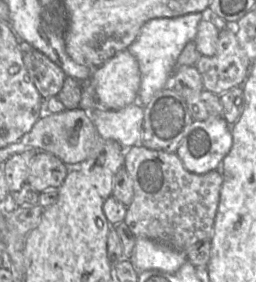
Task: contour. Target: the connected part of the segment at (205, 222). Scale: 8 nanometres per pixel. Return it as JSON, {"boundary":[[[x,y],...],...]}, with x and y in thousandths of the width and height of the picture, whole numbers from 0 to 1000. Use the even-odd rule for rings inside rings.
{"boundary":[[[527,514],[488,539],[484,596],[520,638],[520,709],[484,791],[527,840],[570,844],[727,894],[777,855],[824,855],[859,713],[871,621],[859,599],[801,617],[738,610],[688,539]]]}

